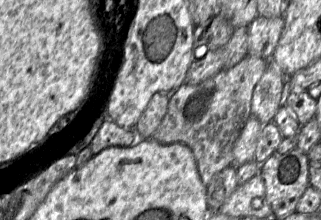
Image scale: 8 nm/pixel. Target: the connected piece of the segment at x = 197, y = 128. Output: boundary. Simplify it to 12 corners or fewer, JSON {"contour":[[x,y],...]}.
{"contour":[[266,59],[168,94],[151,138],[192,150],[202,183],[233,165]]}

